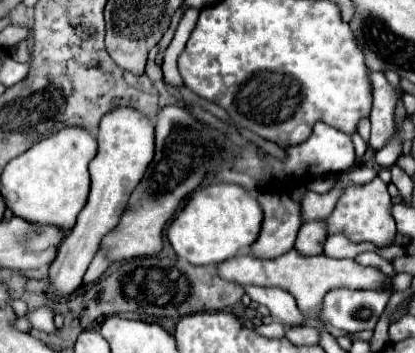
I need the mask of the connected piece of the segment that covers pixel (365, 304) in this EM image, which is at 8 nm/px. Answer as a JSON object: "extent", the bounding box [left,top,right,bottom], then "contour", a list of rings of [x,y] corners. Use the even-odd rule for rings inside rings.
{"extent":[321,289,389,333],"contour":[[[333,289],[323,301],[321,317],[347,333],[373,329],[389,301],[389,295],[389,291]]]}

